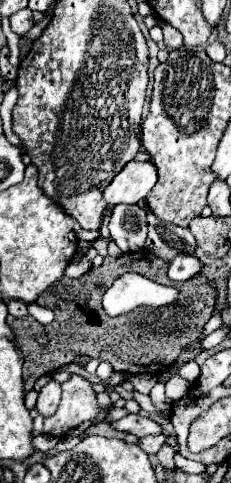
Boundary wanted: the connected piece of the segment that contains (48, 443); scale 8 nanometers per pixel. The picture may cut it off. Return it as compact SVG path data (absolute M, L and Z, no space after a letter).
M45 433L37 434L32 440L34 447L42 452L48 452L52 450L58 443L58 437L52 435L46 435Z

